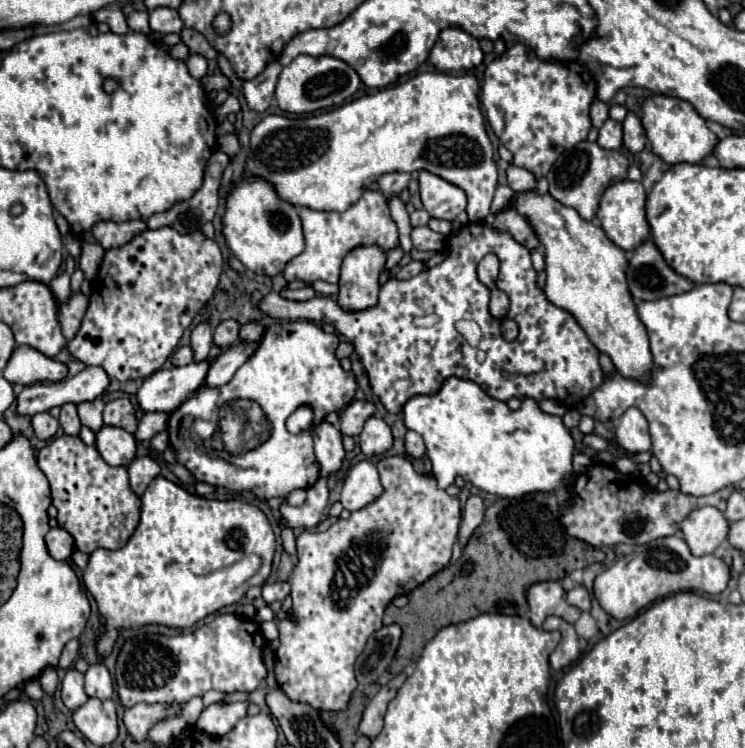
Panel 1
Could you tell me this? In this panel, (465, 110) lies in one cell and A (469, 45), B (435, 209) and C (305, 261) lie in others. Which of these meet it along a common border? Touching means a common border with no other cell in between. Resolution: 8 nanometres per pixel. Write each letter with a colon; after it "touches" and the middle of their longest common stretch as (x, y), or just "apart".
A: touches (444, 71)
B: touches (449, 182)
C: touches (334, 210)

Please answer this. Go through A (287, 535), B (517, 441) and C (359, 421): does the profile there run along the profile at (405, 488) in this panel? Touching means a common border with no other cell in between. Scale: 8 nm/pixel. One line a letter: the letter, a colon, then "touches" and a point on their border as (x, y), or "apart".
A: touches (295, 543)
B: touches (437, 484)
C: apart

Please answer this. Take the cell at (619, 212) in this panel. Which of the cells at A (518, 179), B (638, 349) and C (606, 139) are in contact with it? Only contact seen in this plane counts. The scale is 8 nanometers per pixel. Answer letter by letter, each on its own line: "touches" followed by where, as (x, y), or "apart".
A: apart
B: touches (610, 238)
C: apart

